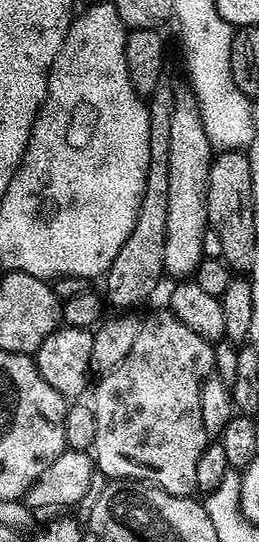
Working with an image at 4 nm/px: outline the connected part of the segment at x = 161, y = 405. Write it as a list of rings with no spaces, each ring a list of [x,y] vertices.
[[[162,308],[162,310],[156,311],[155,314],[148,315],[146,319],[144,317],[141,319],[136,332],[136,340],[128,351],[128,356],[124,356],[124,360],[119,366],[112,368],[107,374],[101,375],[97,379],[98,387],[94,390],[92,409],[96,416],[96,440],[92,447],[92,457],[99,475],[107,474],[105,477],[110,480],[144,482],[151,486],[158,486],[164,492],[168,492],[172,496],[180,496],[181,498],[191,497],[198,490],[198,485],[196,484],[196,463],[200,461],[200,452],[204,452],[204,448],[210,445],[212,441],[210,430],[221,432],[224,424],[228,424],[228,420],[232,416],[230,391],[227,383],[216,372],[216,360],[213,359],[213,354],[213,345],[204,341],[200,336],[196,336],[196,332],[192,332],[192,328],[184,328],[184,324],[180,324],[180,320],[176,320],[176,316],[169,308]]]

